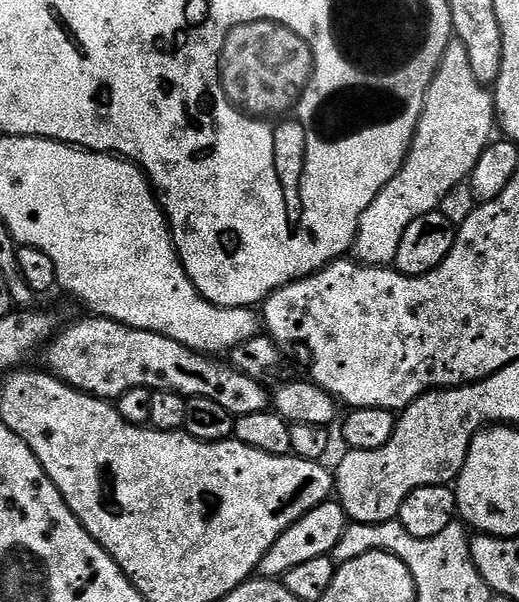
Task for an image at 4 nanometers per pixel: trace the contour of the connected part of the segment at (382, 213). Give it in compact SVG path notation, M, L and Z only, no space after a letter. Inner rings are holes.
M453 39L446 47L436 77L426 91L424 110L416 124L416 134L412 137L412 145L408 149L408 157L404 165L394 175L394 179L390 179L390 183L386 183L386 187L378 191L374 203L370 203L366 211L362 211L356 238L350 250L351 256L359 264L388 267L395 262L398 243L402 243L402 235L409 223L418 219L418 215L437 212L441 208L440 204L443 203L444 196L451 189L456 189L459 185L461 188L467 182L468 176L472 174L474 163L478 163L478 155L482 155L484 148L493 140L492 129L494 133L495 119L496 107L493 94L484 85L478 83L478 79L474 79L474 71L470 68L470 57L466 55L466 47L462 47L459 41Z

